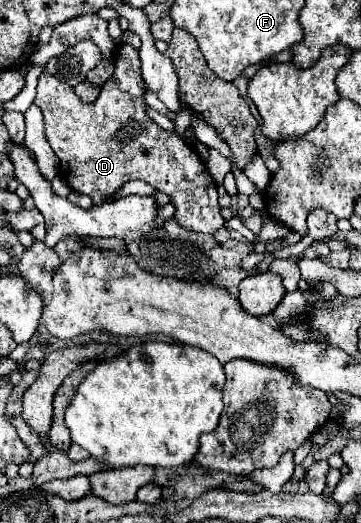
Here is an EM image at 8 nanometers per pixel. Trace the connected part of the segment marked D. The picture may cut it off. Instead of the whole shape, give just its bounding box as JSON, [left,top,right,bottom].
[35,44,225,234]

